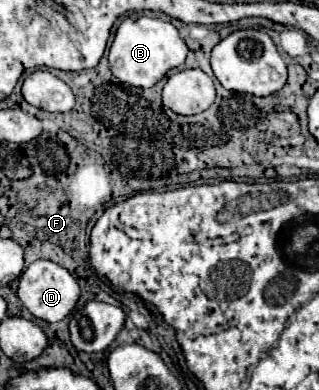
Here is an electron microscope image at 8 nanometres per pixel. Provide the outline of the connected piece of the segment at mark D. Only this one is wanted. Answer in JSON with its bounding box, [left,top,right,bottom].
[17,259,79,323]

